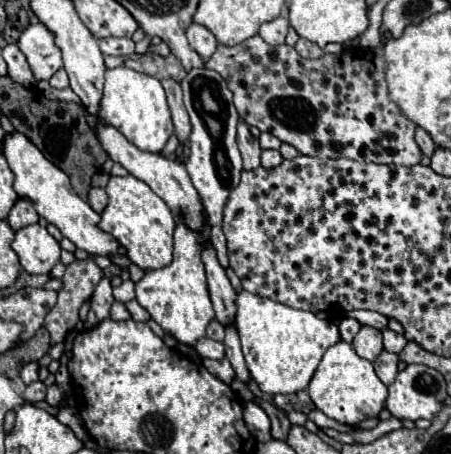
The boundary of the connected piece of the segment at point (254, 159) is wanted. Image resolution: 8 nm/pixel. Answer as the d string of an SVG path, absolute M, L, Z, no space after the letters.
M239 123L237 127L237 145L239 145L239 151L243 155L243 169L249 171L249 169L257 169L259 167L259 157L261 157L261 145L259 145L259 139L255 139L251 133L249 133L249 127L247 123Z

